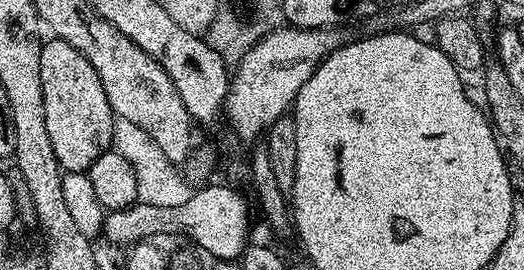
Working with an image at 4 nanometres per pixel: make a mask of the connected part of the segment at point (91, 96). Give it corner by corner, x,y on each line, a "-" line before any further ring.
48,39
41,50
41,90
45,94
45,126
59,167
64,172
86,172
101,153
112,147
111,135
117,125
97,70
93,70
89,58
85,58
81,50
73,50
69,42

